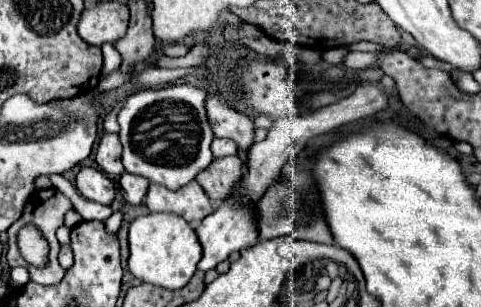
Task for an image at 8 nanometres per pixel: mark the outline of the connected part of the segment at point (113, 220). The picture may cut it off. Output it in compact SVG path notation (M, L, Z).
M114 212L110 218L102 220L102 224L104 224L104 230L106 230L108 234L112 234L112 236L118 232L118 228L120 228L120 222L122 222L122 212Z

